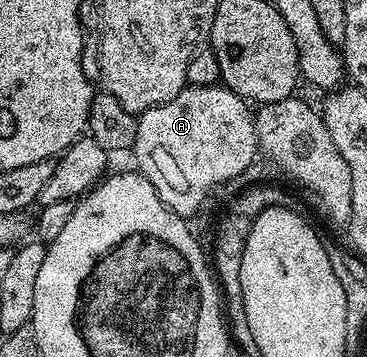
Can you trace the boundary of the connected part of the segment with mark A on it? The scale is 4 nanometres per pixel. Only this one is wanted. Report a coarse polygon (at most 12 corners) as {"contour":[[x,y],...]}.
{"contour":[[186,86],[139,113],[135,167],[192,218],[257,159],[249,101]]}

